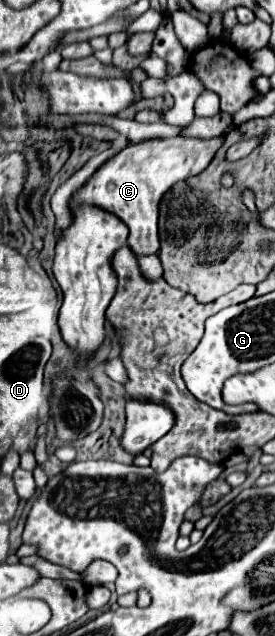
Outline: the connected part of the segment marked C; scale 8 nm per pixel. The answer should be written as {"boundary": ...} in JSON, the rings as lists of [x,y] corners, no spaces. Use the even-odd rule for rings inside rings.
{"boundary":[[[148,139],[136,145],[128,145],[118,155],[110,157],[72,197],[70,207],[76,211],[82,205],[100,207],[126,223],[130,229],[128,247],[134,255],[156,255],[160,249],[158,239],[158,203],[162,195],[178,181],[202,173],[220,149],[220,139]]]}

